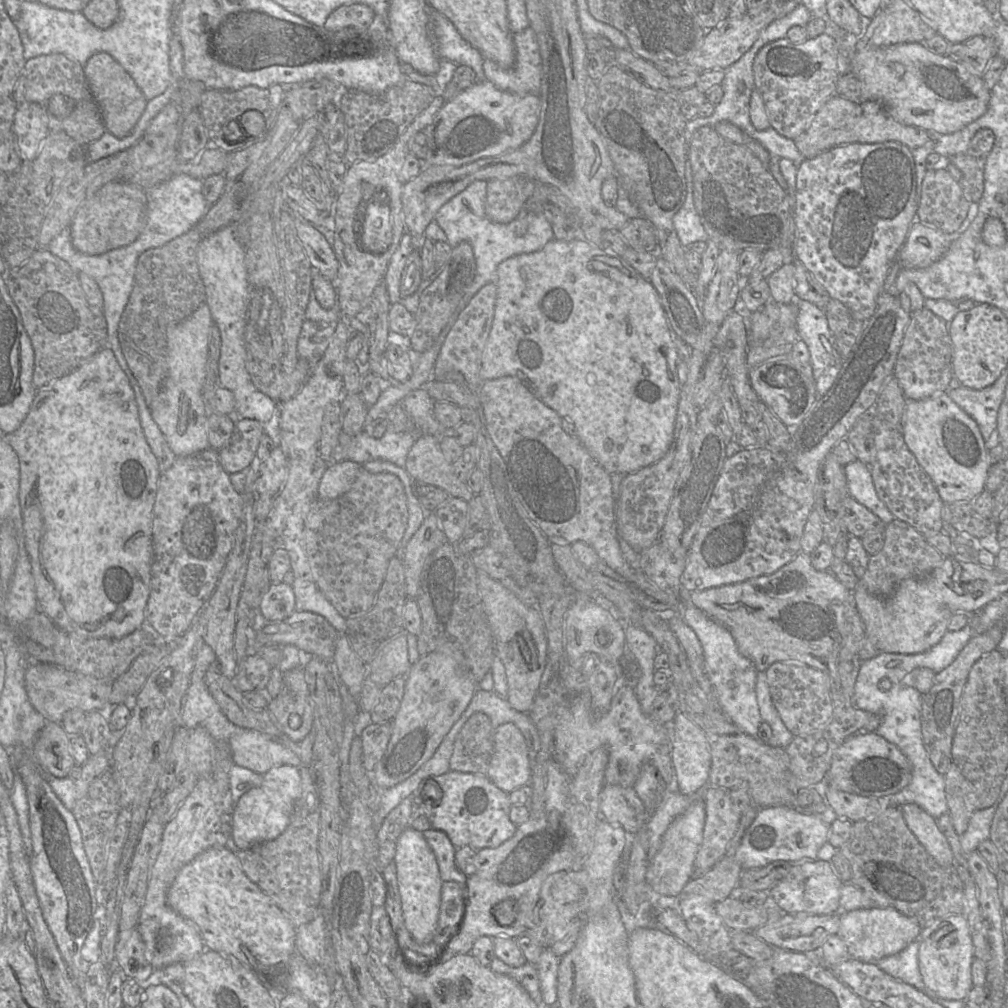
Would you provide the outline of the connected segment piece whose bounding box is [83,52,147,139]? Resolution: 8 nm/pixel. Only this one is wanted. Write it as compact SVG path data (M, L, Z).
M99 52L91 56L84 65L83 71L92 96L101 111L106 131L119 139L130 135L147 104L147 100L134 80L106 52Z

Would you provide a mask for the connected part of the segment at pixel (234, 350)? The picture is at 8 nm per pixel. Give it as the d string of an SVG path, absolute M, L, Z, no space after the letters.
M228 225L205 237L199 243L197 263L206 291L213 323L221 334L218 359L219 387L231 391L235 398L235 411L242 419L251 419L261 424L272 418L279 421L279 405L254 386L245 366L244 332L247 324L249 281L245 264L244 245L236 237L235 225Z

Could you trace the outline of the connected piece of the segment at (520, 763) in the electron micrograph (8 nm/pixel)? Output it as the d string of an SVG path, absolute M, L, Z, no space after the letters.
M504 723L494 729L494 745L487 777L502 791L510 793L513 790L529 785L531 768L525 739L513 723Z

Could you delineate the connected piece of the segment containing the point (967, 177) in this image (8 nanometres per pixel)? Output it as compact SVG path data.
M979 129L965 152L949 158L962 173L960 184L966 199L971 203L978 204L983 195L985 164L994 141L995 135L992 130Z

